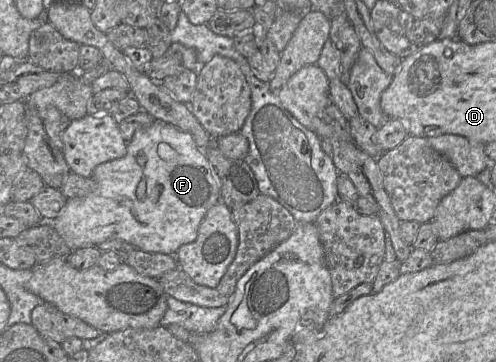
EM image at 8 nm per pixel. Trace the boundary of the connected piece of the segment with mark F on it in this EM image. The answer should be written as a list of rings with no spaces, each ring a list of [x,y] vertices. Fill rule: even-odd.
[[[159,120],[137,130],[127,143],[125,156],[98,165],[91,178],[95,190],[83,197],[67,199],[59,216],[50,221],[72,251],[97,247],[110,239],[121,239],[142,251],[175,255],[180,246],[196,240],[199,225],[207,211],[221,201],[220,180],[192,135]],[[139,154],[146,158],[144,165],[138,164]],[[142,179],[146,182],[146,192],[144,199],[139,199],[136,188]]]

